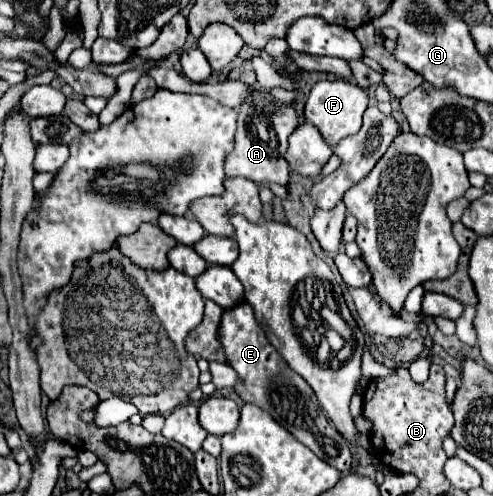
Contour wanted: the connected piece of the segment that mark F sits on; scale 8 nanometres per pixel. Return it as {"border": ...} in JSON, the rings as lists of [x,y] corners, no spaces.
{"border":[[[345,79],[319,81],[319,83],[313,85],[313,89],[307,97],[305,119],[311,121],[319,129],[319,133],[323,135],[323,139],[329,147],[335,147],[343,137],[353,135],[361,129],[361,117],[367,109],[367,103],[369,103],[367,91],[361,89],[353,81],[345,81]]]}

